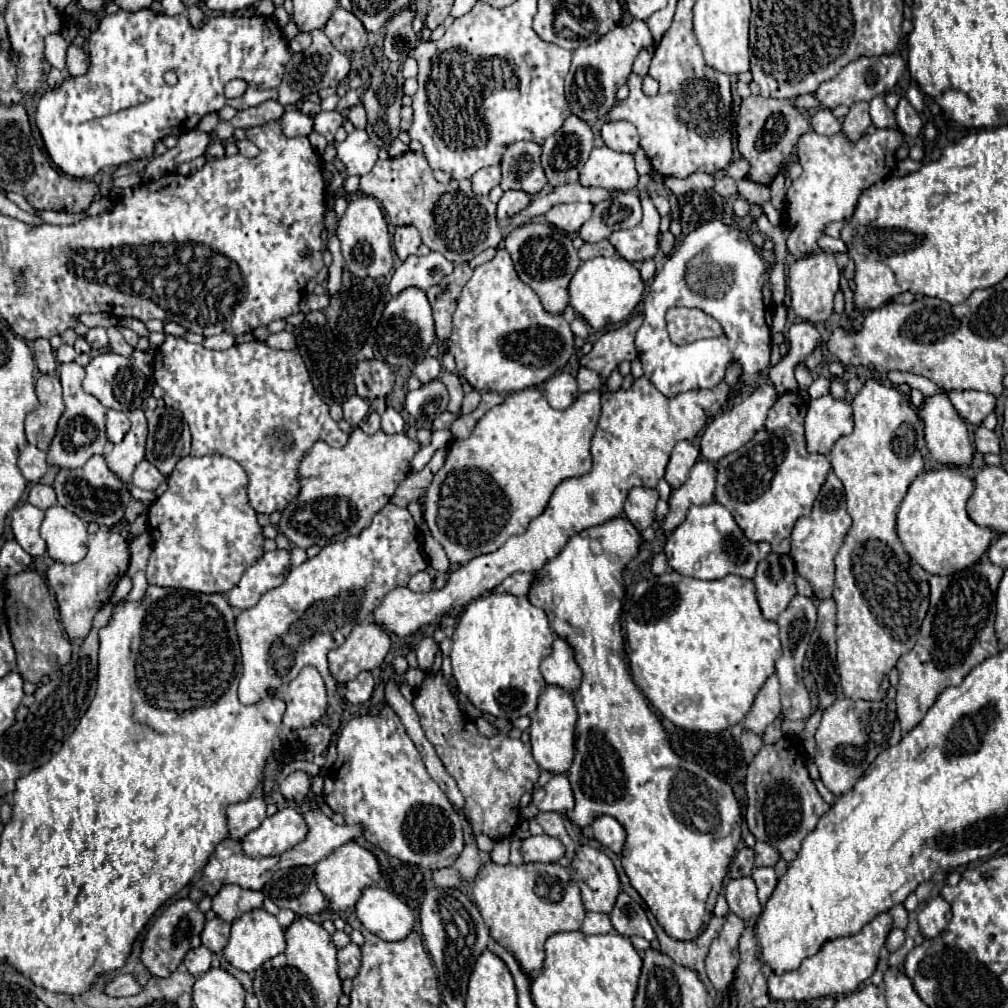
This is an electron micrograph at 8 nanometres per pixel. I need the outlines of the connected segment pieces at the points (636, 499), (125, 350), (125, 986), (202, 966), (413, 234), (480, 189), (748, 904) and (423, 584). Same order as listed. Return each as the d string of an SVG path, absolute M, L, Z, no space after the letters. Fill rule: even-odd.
M632 488L624 502L624 514L634 524L638 532L654 524L654 510L658 502L658 492L654 488Z
M110 326L110 328L108 328L108 336L110 336L110 348L112 348L116 354L122 354L122 356L130 358L130 354L132 354L134 348L130 348L130 346L124 342L124 338L122 338L122 334L120 334L120 330L118 330L116 326Z
M120 974L106 986L106 994L110 994L110 996L124 996L124 998L140 994L142 990L144 990L144 986L140 986L138 980L132 974Z
M204 946L188 950L188 954L184 958L184 966L192 976L200 976L200 974L208 972L210 962L212 962L212 952L208 948L204 948Z
M398 226L394 232L394 250L400 260L406 260L408 256L418 252L420 246L420 234L414 226Z
M488 166L472 176L472 190L476 194L488 194L498 184L500 184L500 166Z
M750 876L734 878L726 884L724 896L728 900L730 910L740 916L742 920L748 920L752 916L758 916L762 912L762 904L756 894L756 884Z
M428 572L414 574L414 576L410 578L408 588L410 588L412 592L430 592L430 590L432 590L432 578L430 578L430 574L428 574Z

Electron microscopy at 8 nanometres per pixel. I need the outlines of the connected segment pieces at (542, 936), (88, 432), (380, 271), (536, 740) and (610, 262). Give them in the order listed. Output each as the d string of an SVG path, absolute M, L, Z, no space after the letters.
M488 862L476 876L472 896L484 918L484 924L490 930L490 936L508 948L530 980L542 974L546 940L558 932L580 930L586 916L576 882L572 882L570 870L560 864L498 866Z
M76 362L60 366L60 382L62 382L62 390L64 390L66 410L60 416L56 436L52 438L52 442L46 450L46 460L54 468L66 468L66 470L80 468L88 462L88 458L92 458L96 454L104 454L104 448L108 442L106 430L104 430L106 408L94 396L90 396L82 390L82 380L84 380L84 368L78 366Z
M372 196L354 198L348 204L344 216L340 218L336 236L338 236L340 244L342 244L344 264L354 276L358 276L358 278L370 276L374 280L382 280L382 278L386 278L390 274L392 262L394 262L392 242L390 242L390 236L388 236L388 226L386 226L382 208Z
M548 684L538 698L536 718L530 724L530 742L532 756L542 770L550 772L566 772L574 758L574 724L576 724L576 708L572 702L572 694L560 686Z
M598 256L588 262L584 262L578 272L570 280L570 304L572 308L594 328L600 330L606 324L620 324L624 322L644 294L644 282L640 278L640 272L634 264L624 260L622 256Z

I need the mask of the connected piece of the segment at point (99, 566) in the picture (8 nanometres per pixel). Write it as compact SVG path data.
M96 524L88 526L88 554L86 554L84 560L80 560L78 564L70 564L70 566L66 566L62 562L54 562L50 566L50 570L48 570L48 586L56 594L58 612L60 612L64 630L70 636L70 640L84 640L88 636L96 610L100 610L108 602L108 598L114 592L118 580L126 574L126 568L128 568L128 544L126 544L126 540L120 534L110 532L110 530L102 530Z

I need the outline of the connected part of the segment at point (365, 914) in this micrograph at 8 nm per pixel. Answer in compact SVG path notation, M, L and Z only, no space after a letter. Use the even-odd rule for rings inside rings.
M366 888L356 902L358 920L378 938L386 942L404 940L414 932L414 912L392 892L382 888Z

